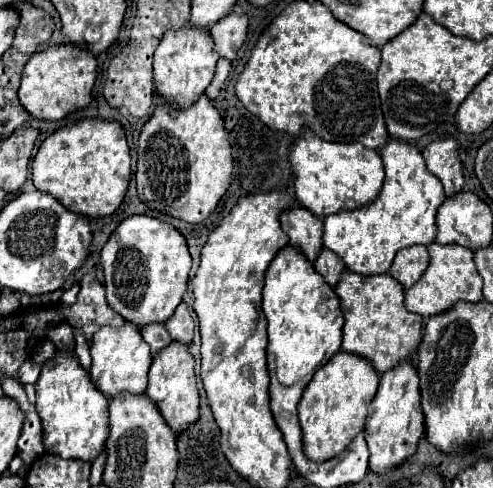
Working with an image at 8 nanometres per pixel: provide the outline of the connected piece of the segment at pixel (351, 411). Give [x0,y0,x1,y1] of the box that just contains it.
[299,350,379,462]

